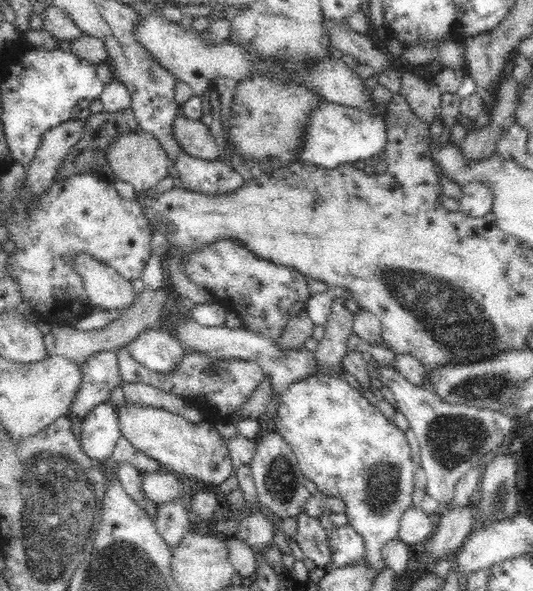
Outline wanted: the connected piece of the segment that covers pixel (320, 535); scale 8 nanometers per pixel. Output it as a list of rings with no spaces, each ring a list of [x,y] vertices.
[[[305,513],[300,514],[297,517],[297,531],[294,538],[304,557],[312,559],[316,567],[329,569],[331,565],[329,534],[318,518],[310,517]]]

